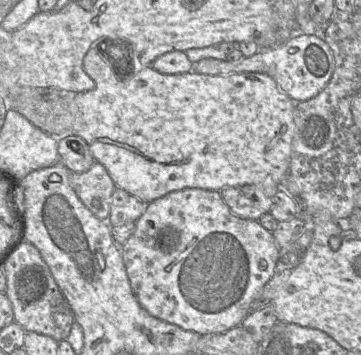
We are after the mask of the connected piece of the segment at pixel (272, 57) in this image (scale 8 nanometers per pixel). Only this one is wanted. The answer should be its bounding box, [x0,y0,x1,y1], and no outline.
[192,33,334,102]

